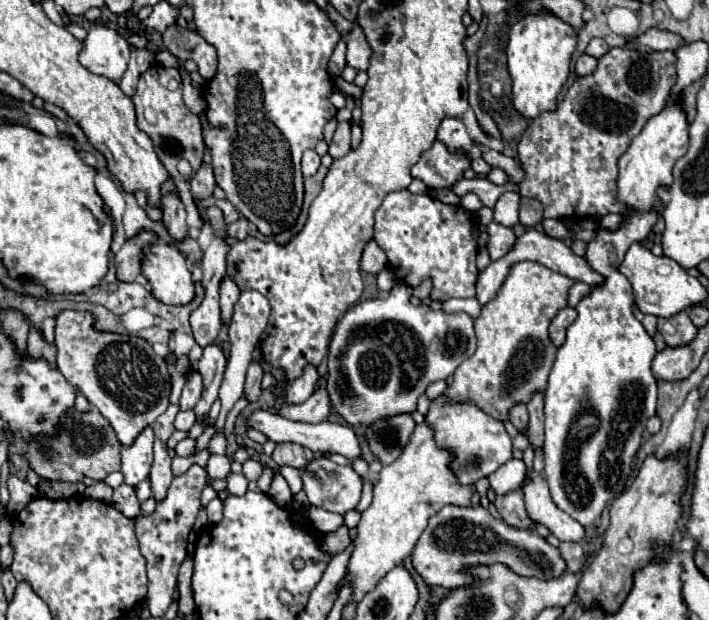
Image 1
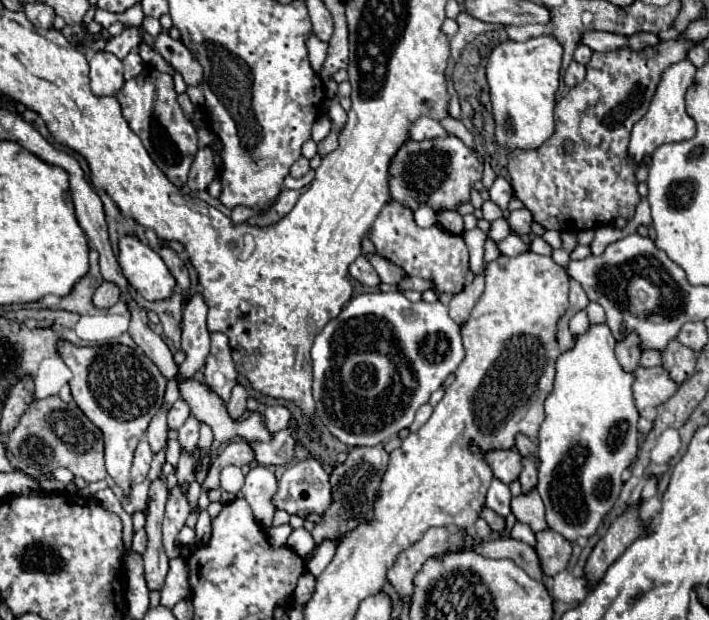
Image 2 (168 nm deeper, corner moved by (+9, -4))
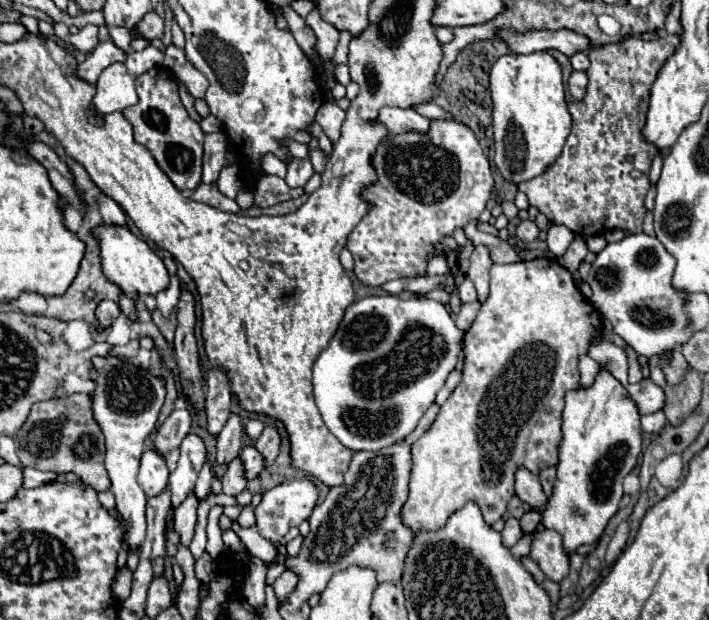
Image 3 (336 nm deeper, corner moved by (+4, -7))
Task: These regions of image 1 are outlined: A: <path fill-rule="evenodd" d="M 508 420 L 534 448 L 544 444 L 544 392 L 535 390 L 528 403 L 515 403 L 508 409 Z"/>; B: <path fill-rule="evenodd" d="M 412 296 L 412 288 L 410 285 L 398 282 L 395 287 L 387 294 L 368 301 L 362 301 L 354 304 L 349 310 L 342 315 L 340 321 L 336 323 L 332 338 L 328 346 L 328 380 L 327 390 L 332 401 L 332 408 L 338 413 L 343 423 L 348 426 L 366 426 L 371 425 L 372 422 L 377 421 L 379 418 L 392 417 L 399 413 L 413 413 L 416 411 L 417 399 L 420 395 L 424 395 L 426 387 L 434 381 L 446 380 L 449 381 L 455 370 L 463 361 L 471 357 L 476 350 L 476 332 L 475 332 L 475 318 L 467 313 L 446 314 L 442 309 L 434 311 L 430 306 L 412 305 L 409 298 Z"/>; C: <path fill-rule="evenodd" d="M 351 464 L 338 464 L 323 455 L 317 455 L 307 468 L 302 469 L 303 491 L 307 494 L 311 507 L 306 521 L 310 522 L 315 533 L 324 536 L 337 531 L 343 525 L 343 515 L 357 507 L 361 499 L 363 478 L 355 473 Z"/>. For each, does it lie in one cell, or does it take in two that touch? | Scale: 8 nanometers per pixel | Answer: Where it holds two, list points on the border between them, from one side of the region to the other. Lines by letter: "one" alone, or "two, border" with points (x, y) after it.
A: two, border (526, 404), (528, 422), (524, 436)
B: one
C: two, border (311, 506), (321, 506), (326, 510), (338, 512), (342, 515)

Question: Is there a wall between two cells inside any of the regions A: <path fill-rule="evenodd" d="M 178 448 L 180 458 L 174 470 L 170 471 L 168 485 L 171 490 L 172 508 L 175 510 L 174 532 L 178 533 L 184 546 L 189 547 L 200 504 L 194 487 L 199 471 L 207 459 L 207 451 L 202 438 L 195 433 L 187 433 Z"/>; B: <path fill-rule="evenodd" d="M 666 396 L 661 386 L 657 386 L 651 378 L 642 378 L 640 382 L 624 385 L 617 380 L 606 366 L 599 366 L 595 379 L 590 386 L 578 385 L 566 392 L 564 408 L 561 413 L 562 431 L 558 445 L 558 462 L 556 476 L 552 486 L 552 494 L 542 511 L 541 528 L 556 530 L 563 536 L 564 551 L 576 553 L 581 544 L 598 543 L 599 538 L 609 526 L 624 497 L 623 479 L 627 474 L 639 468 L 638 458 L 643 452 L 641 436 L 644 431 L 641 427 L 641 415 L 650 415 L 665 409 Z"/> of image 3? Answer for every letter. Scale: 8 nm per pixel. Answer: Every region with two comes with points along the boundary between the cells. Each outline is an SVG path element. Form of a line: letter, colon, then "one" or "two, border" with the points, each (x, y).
A: two, border (193, 491), (191, 490), (182, 502), (173, 508)
B: two, border (625, 385), (626, 392), (638, 408), (640, 415)

